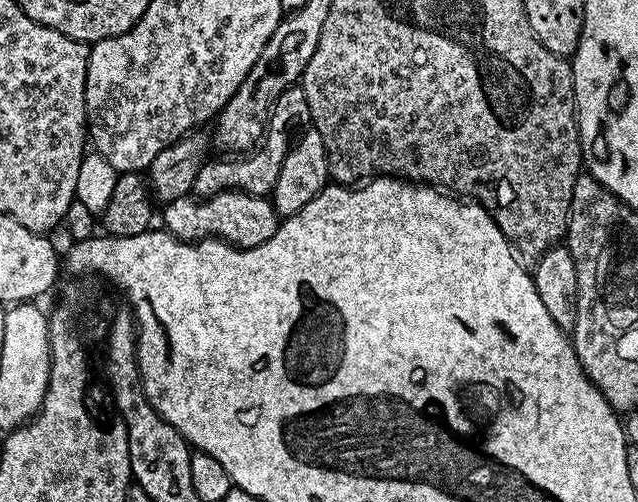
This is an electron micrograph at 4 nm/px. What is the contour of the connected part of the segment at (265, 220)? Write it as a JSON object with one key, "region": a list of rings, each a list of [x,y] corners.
{"region":[[[240,189],[221,191],[212,197],[188,195],[168,201],[162,208],[162,228],[178,241],[204,241],[207,237],[218,237],[239,249],[261,247],[261,243],[269,243],[269,239],[273,239],[281,224],[279,212],[275,210],[270,196],[249,195]]]}

